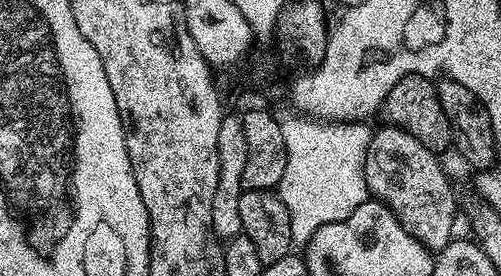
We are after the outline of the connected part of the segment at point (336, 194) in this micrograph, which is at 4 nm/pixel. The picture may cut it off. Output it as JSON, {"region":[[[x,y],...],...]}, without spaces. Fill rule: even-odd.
{"region":[[[301,113],[292,114],[281,119],[283,141],[287,141],[287,169],[283,169],[279,194],[291,217],[291,237],[294,244],[305,245],[316,231],[323,229],[323,225],[343,221],[370,198],[369,187],[365,183],[365,158],[371,127],[365,121],[335,123],[306,117]]]}

